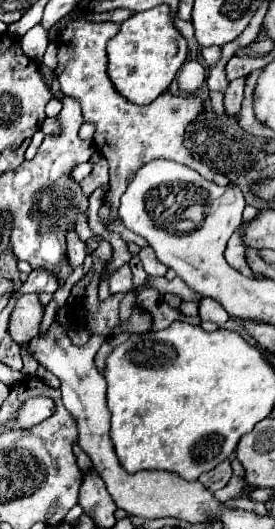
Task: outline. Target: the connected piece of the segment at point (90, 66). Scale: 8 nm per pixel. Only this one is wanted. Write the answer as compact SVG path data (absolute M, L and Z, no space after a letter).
M78 18L70 22L66 28L62 28L58 36L58 66L54 70L62 92L68 96L74 96L82 104L84 120L96 124L96 134L94 134L94 144L98 152L110 162L110 196L108 202L112 206L112 218L116 216L116 206L126 190L126 186L132 182L132 176L148 162L156 158L170 158L176 162L182 162L196 170L200 176L213 181L219 186L227 186L229 180L223 174L212 170L210 166L194 160L186 148L186 126L192 124L198 114L204 110L202 98L196 94L170 94L164 92L158 96L152 104L146 108L136 106L122 96L118 96L114 84L110 84L108 76L108 56L106 56L106 44L110 38L114 38L120 30L118 22L88 22L84 18Z

